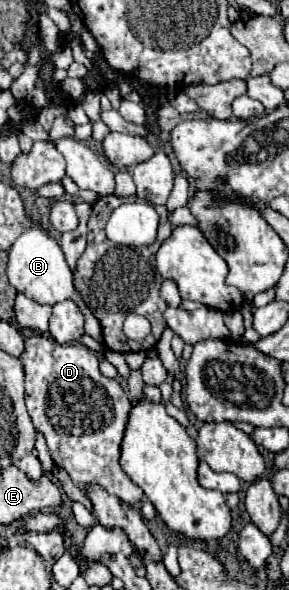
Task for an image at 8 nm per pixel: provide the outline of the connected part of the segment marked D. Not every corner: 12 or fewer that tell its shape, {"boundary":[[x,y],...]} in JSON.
{"boundary":[[24,338],[26,408],[86,494],[128,506],[130,400],[82,344]]}

